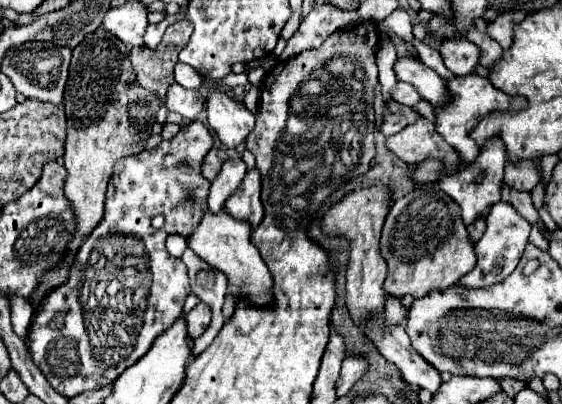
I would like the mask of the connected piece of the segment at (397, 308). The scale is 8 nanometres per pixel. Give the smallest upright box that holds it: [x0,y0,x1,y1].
[384,299,406,323]

